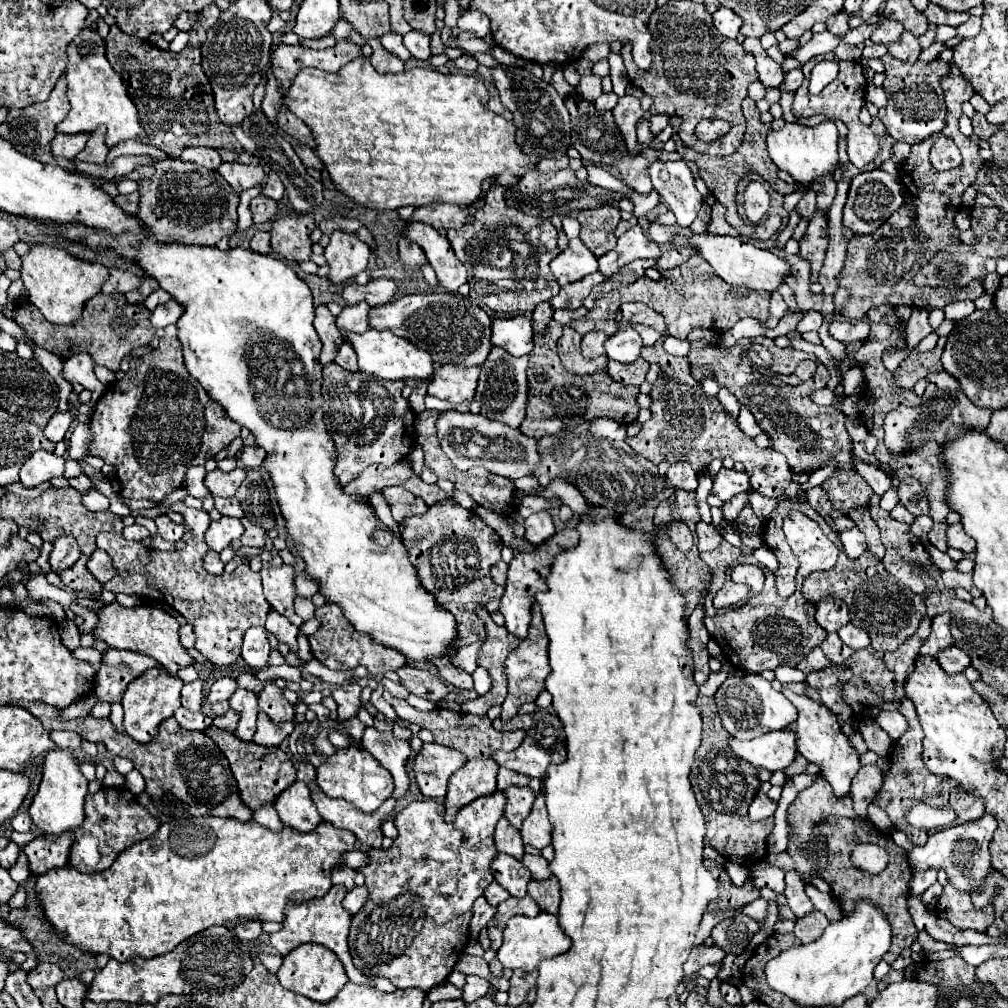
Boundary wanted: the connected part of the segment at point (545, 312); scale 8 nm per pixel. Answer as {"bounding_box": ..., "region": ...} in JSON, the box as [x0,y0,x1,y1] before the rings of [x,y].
{"bounding_box":[533,302,553,332],"region":[[[541,302],[533,310],[533,330],[541,332],[551,322],[551,316],[553,316],[553,306],[549,302]]]}

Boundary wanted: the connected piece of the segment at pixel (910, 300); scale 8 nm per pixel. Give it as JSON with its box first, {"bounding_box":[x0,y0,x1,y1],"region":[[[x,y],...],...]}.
{"bounding_box":[838,124,983,320],"region":[[[951,124],[945,126],[945,136],[949,136],[961,150],[961,156],[963,156],[961,166],[953,170],[945,170],[945,172],[935,170],[929,162],[929,150],[935,142],[935,136],[931,136],[925,142],[913,144],[911,156],[899,168],[901,182],[905,184],[907,192],[911,192],[913,196],[917,216],[909,218],[905,210],[899,210],[889,220],[885,220],[885,224],[877,232],[869,236],[857,234],[849,242],[849,252],[845,260],[845,276],[839,276],[838,279],[839,285],[851,292],[847,304],[841,310],[841,314],[844,313],[847,318],[861,320],[867,316],[871,306],[879,306],[879,304],[889,304],[889,306],[905,304],[911,308],[931,310],[931,308],[945,308],[945,304],[953,300],[975,300],[977,296],[983,294],[979,280],[971,280],[969,286],[957,288],[957,290],[915,286],[913,282],[915,274],[929,258],[933,258],[935,253],[946,248],[948,244],[960,241],[959,230],[953,224],[953,216],[959,210],[961,194],[975,180],[975,174],[979,166],[983,164],[983,160],[977,154],[979,146],[973,144],[967,136],[963,136],[959,132],[959,126],[951,126]]]}

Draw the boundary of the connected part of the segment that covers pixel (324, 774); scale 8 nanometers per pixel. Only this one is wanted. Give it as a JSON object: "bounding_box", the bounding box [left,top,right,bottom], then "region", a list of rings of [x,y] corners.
{"bounding_box":[317,748,393,812],"region":[[[337,748],[333,756],[317,768],[317,784],[329,798],[345,798],[363,812],[375,812],[393,792],[393,778],[363,748]]]}

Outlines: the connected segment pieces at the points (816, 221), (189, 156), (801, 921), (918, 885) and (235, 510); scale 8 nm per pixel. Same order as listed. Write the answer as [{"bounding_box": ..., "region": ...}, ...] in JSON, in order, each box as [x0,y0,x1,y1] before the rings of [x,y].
[{"bounding_box":[799,210,829,282],"region":[[[815,210],[807,232],[799,240],[799,244],[801,244],[801,252],[799,254],[805,260],[809,260],[809,264],[811,264],[811,282],[817,282],[819,268],[821,268],[821,264],[825,260],[827,242],[829,242],[825,228],[827,228],[827,214],[823,210]]]},{"bounding_box":[181,148,223,170],"region":[[[185,148],[181,152],[181,160],[187,160],[187,162],[195,162],[195,164],[201,164],[208,170],[216,170],[217,166],[223,162],[219,152],[215,148]]]},{"bounding_box":[795,910,829,944],"region":[[[815,910],[803,918],[797,918],[795,920],[795,936],[807,944],[807,942],[813,942],[819,938],[819,934],[825,930],[825,926],[829,924],[829,920],[825,918],[823,912]]]},{"bounding_box":[911,868,937,896],"region":[[[933,868],[923,870],[923,872],[915,872],[911,878],[911,894],[921,896],[931,884],[935,884],[935,880],[937,880],[937,870],[933,870]]]},{"bounding_box":[215,498,243,518],"region":[[[215,498],[215,508],[225,516],[237,516],[243,518],[243,510],[241,504],[235,498]]]}]

